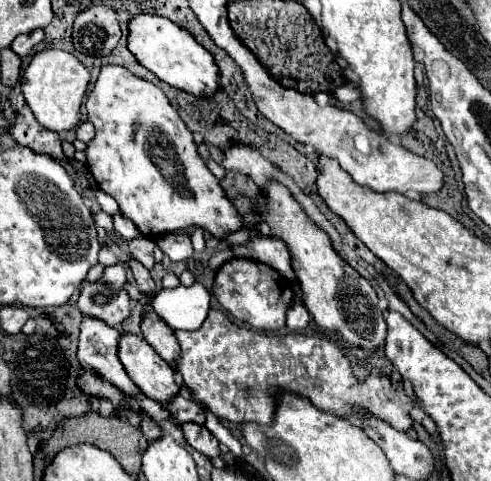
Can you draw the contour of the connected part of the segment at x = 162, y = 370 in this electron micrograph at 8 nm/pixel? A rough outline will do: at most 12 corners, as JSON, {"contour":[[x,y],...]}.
{"contour":[[121,335],[119,361],[153,401],[179,393],[173,369],[141,337]]}

